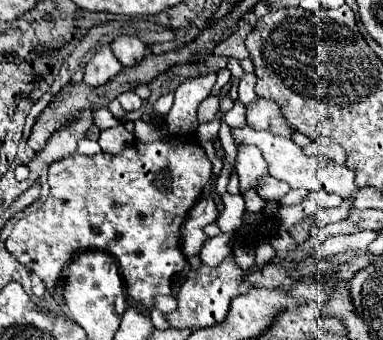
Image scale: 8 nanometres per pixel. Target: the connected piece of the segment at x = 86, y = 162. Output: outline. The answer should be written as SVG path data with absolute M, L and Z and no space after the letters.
M134 142L118 156L74 154L60 158L48 166L48 200L28 216L16 222L12 234L6 238L8 252L22 262L30 272L40 276L48 292L56 292L64 282L64 268L74 256L88 250L110 252L120 266L126 282L126 294L132 302L152 310L156 296L170 296L170 280L186 266L186 258L178 244L178 226L184 222L188 210L200 200L202 188L210 182L212 164L206 152L192 142Z

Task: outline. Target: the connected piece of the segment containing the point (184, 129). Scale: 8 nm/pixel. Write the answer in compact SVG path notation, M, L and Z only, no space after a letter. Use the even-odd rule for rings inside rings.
M208 74L208 76L198 76L192 80L186 80L184 84L180 84L176 88L174 106L166 114L168 132L172 136L196 132L196 128L198 128L196 110L198 110L200 102L210 96L214 82L216 82L216 74Z

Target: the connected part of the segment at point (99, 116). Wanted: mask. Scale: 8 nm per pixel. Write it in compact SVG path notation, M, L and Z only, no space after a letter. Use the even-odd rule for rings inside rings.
M102 108L102 110L96 110L94 112L94 124L100 128L100 130L106 130L106 128L112 128L118 124L116 116L108 110L108 108Z

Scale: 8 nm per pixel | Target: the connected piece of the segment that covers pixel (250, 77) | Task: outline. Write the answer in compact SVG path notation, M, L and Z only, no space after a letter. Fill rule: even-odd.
M244 74L244 78L238 84L238 102L242 102L244 106L250 106L250 102L258 100L258 94L254 92L254 84L256 84L254 74Z

